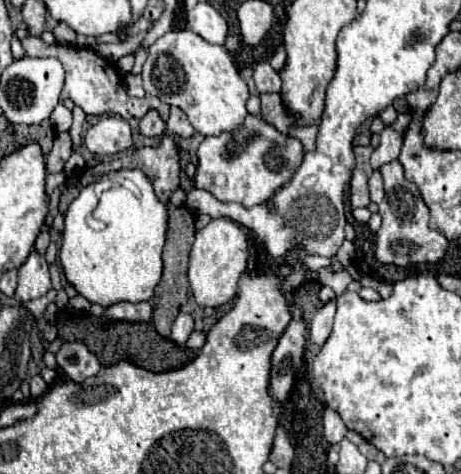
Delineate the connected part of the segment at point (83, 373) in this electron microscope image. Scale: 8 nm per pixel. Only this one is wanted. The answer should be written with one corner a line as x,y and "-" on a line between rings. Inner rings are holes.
78,341
62,343
60,351
56,353
56,361
60,369
66,373
66,377
72,379
74,383
82,383
82,379
88,379
100,373
100,363
96,355
90,353
88,347

